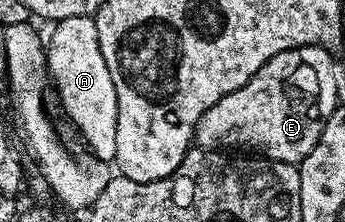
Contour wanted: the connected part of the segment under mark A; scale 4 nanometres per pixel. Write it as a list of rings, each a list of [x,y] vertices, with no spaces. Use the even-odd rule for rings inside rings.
[[[94,16],[67,17],[56,20],[54,29],[47,35],[47,50],[45,61],[47,75],[57,86],[64,109],[69,113],[69,119],[77,126],[79,134],[85,138],[93,155],[103,162],[112,164],[115,160],[115,125],[117,124],[117,98],[115,97],[115,81],[111,81],[111,73],[107,70],[107,61],[103,61],[103,49],[99,49],[99,29]]]

